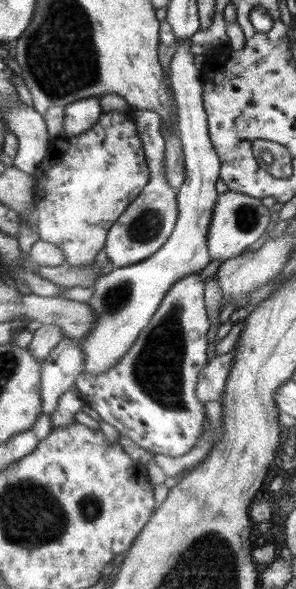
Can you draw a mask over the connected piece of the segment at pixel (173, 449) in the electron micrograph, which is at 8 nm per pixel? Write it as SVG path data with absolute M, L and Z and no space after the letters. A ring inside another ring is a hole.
M200 272L177 280L162 297L150 324L142 329L134 346L118 360L114 368L108 368L97 376L92 373L80 373L76 377L74 388L80 394L80 400L93 408L101 416L101 420L112 424L146 453L182 456L194 448L205 431L206 411L196 398L198 375L210 360L207 354L210 322L205 307L204 287Z

